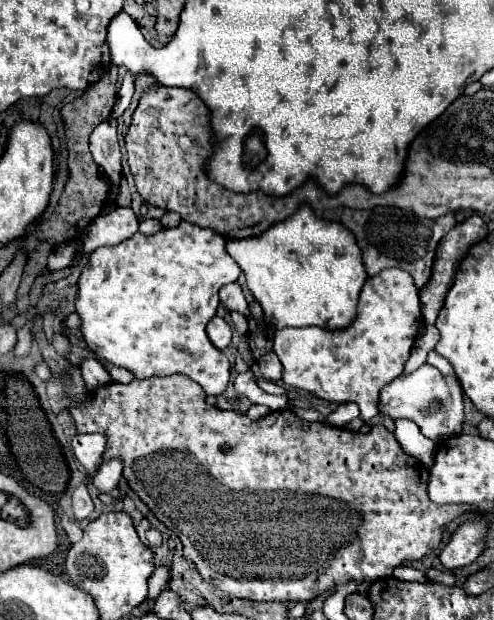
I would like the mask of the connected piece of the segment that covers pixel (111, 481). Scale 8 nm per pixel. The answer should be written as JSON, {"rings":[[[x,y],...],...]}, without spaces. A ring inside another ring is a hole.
{"rings":[[[110,459],[110,461],[106,461],[106,463],[98,469],[98,473],[96,473],[96,477],[92,479],[92,483],[94,483],[94,487],[96,487],[98,491],[110,493],[112,489],[116,489],[120,477],[122,477],[122,459]]]}

